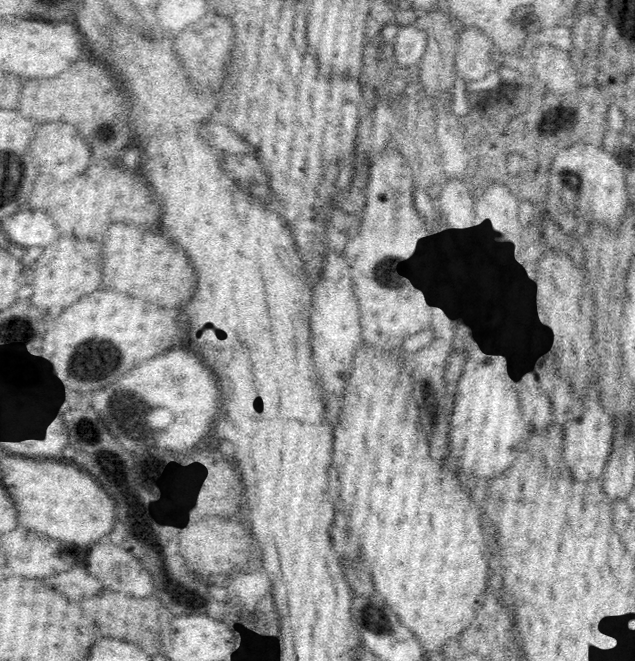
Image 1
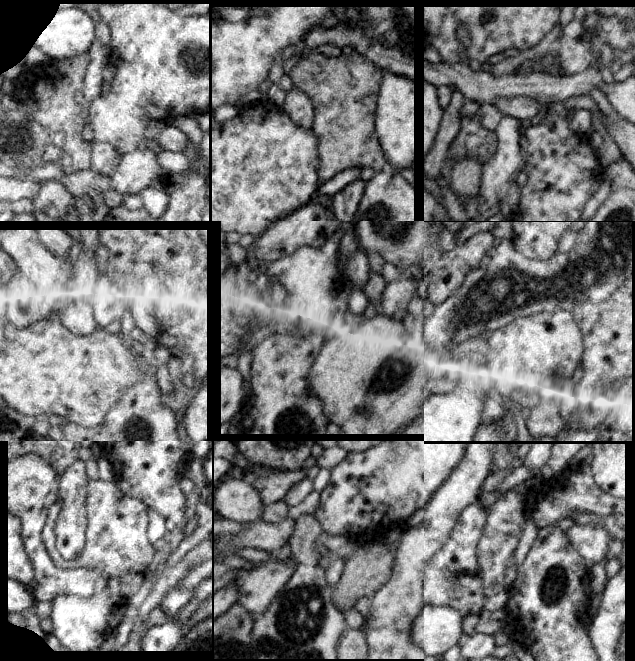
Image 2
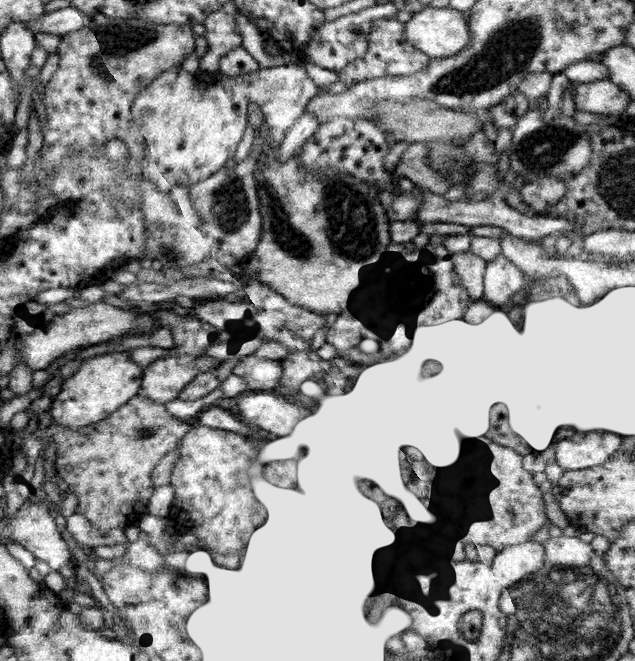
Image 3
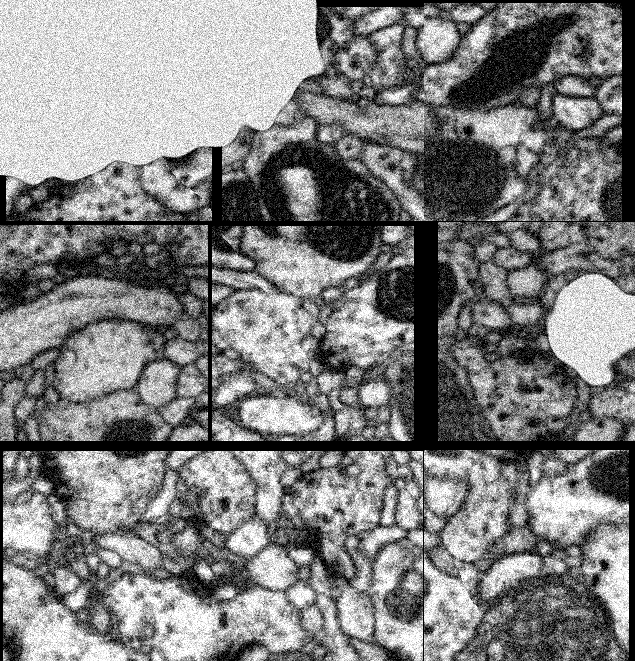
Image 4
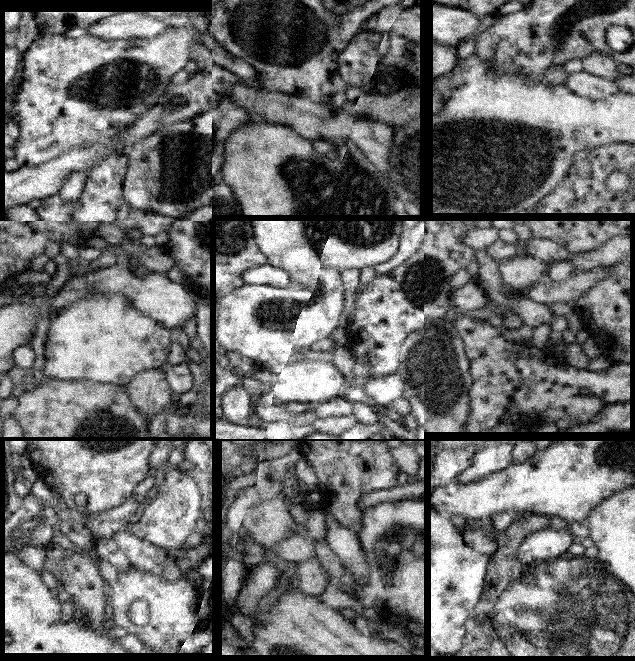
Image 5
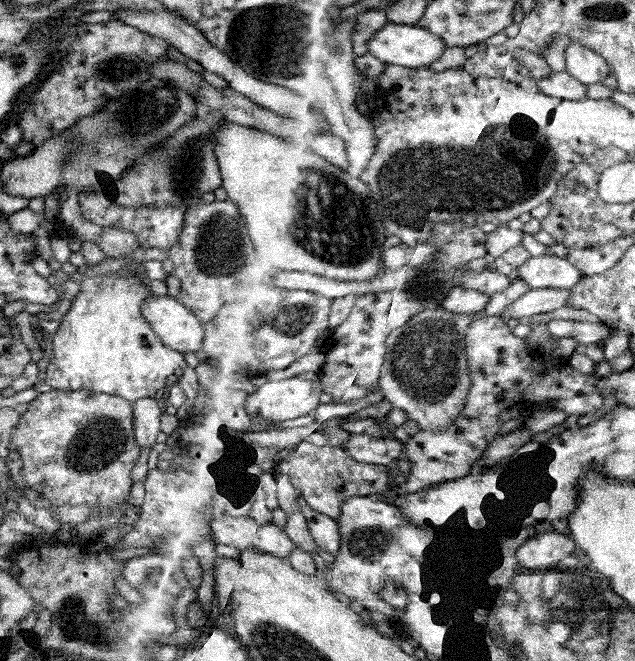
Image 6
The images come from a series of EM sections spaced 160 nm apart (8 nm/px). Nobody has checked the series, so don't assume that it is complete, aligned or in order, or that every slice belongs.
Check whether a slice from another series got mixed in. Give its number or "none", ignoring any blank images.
1

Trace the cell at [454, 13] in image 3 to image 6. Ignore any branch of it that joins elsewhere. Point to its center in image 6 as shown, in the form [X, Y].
[402, 46]

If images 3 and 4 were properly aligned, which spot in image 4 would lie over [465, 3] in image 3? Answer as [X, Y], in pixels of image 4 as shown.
[469, 15]

